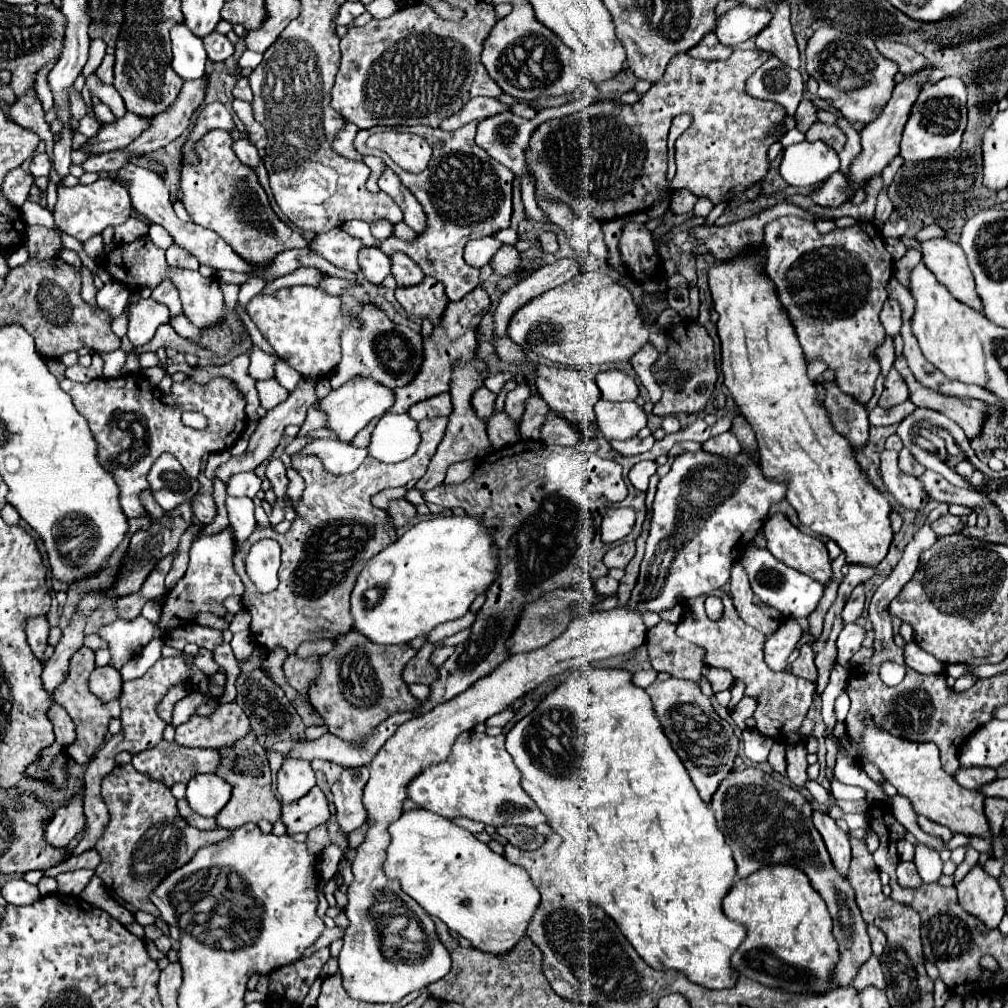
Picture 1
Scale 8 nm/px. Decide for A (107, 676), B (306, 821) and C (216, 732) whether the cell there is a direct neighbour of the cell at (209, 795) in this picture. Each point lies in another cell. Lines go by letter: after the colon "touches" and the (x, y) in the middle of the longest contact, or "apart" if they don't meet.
A: apart
B: apart
C: apart

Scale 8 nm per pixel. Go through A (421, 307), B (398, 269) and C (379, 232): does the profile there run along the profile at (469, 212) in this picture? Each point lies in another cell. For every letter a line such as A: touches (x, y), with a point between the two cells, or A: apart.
A: touches (442, 285)
B: touches (410, 258)
C: touches (386, 238)

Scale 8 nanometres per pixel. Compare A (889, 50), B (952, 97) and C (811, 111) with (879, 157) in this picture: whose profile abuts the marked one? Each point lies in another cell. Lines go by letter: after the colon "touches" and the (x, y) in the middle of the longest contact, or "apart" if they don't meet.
A: touches (918, 70)
B: touches (909, 117)
C: apart

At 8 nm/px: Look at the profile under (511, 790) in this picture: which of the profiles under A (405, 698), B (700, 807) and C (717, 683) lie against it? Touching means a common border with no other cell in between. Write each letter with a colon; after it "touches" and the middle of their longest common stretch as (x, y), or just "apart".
A: apart
B: touches (521, 779)
C: apart

